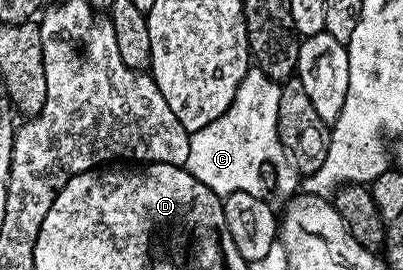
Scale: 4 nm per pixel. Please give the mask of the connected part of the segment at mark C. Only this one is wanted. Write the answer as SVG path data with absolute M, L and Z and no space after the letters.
M250 66L239 89L236 90L231 106L227 111L217 118L210 125L203 129L192 132L189 136L188 155L185 168L196 180L202 181L212 192L219 196L230 195L231 192L251 193L252 196L261 195L261 169L269 163L277 166L278 172L275 175L275 191L281 195L282 200L289 200L301 187L301 175L296 166L290 165L289 155L285 150L278 136L278 113L281 86L276 80L271 80L257 66Z

